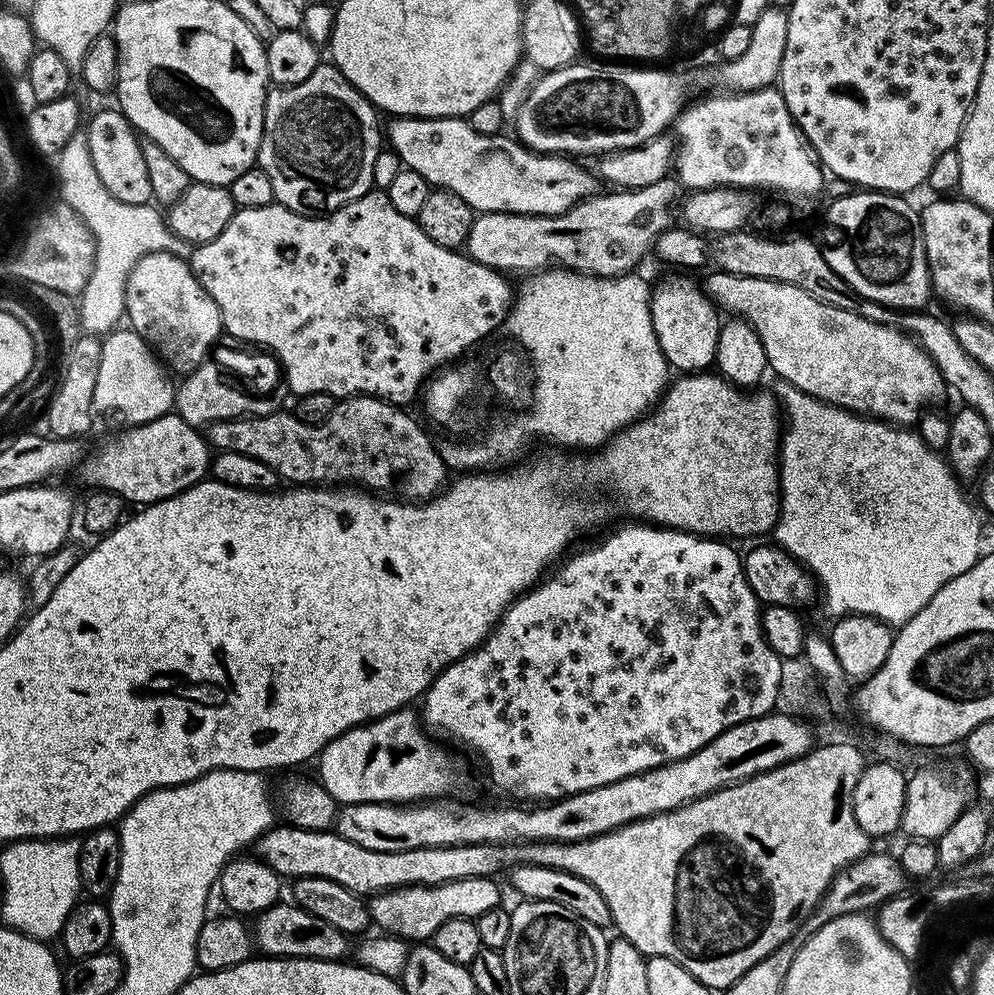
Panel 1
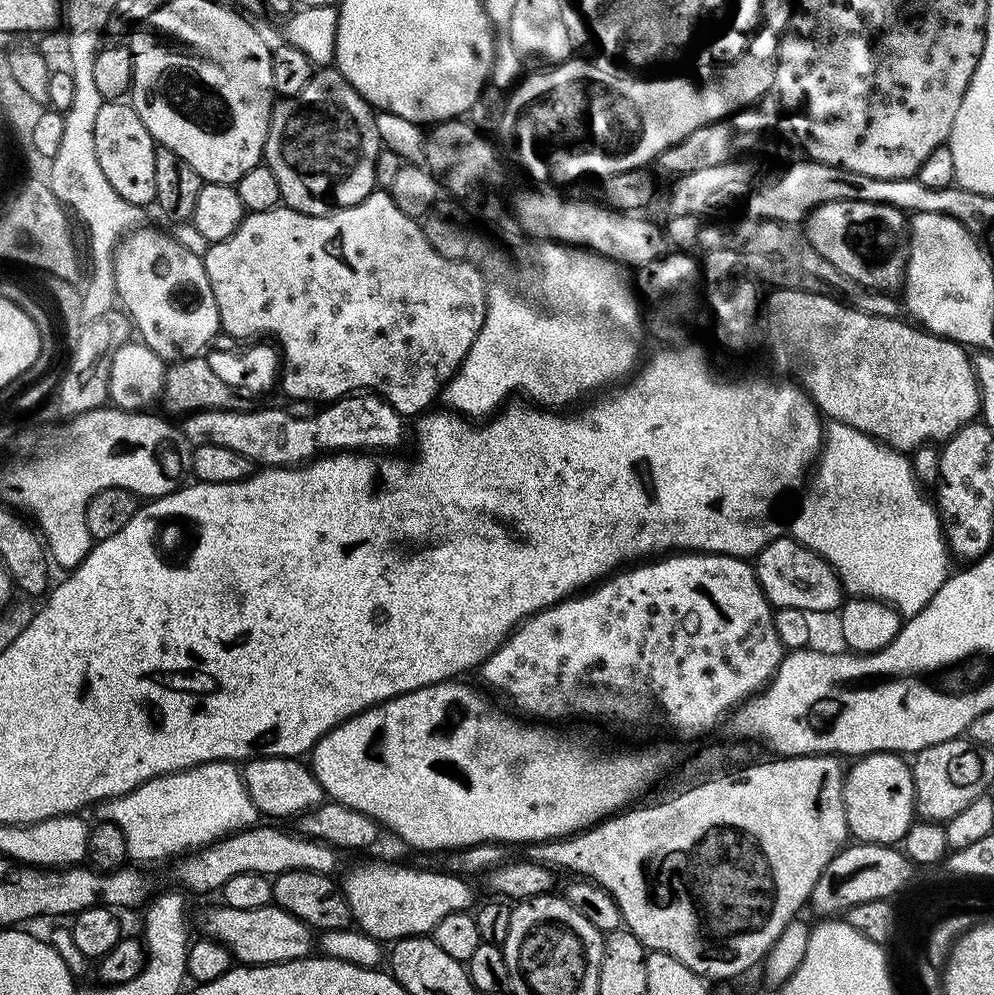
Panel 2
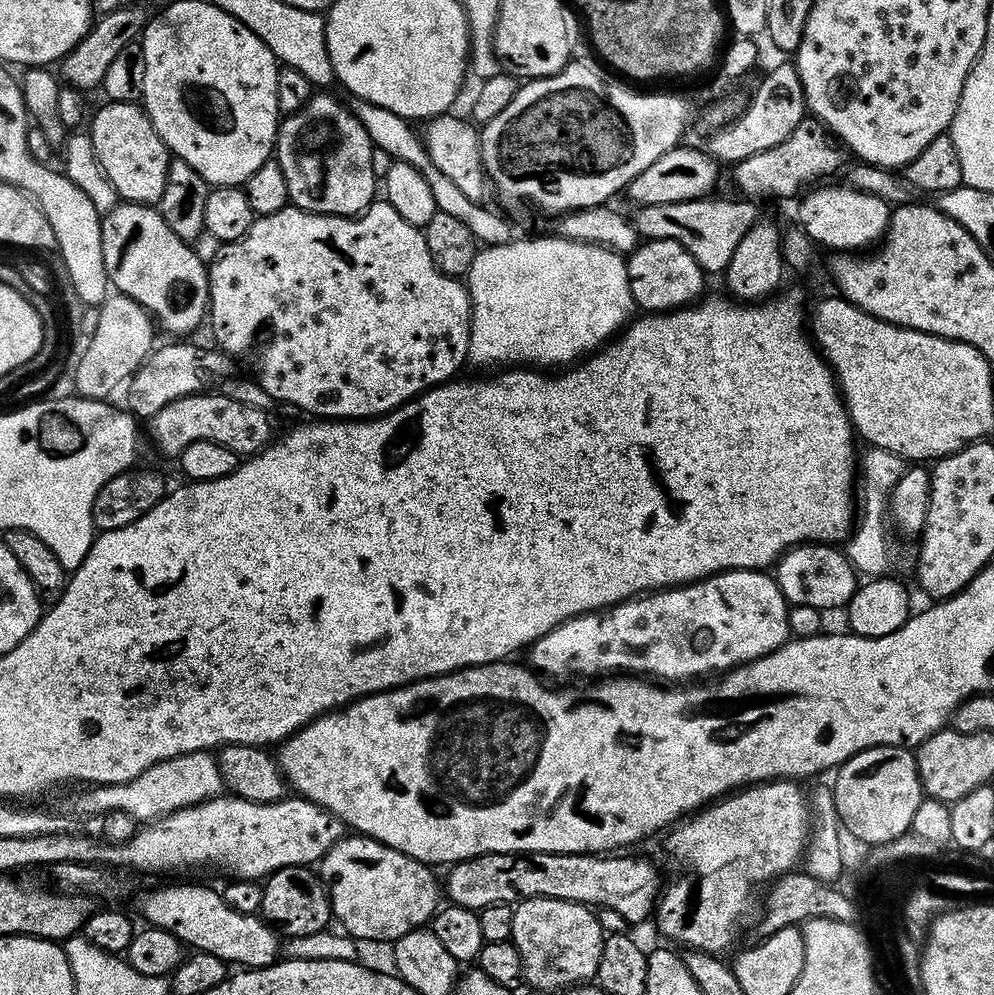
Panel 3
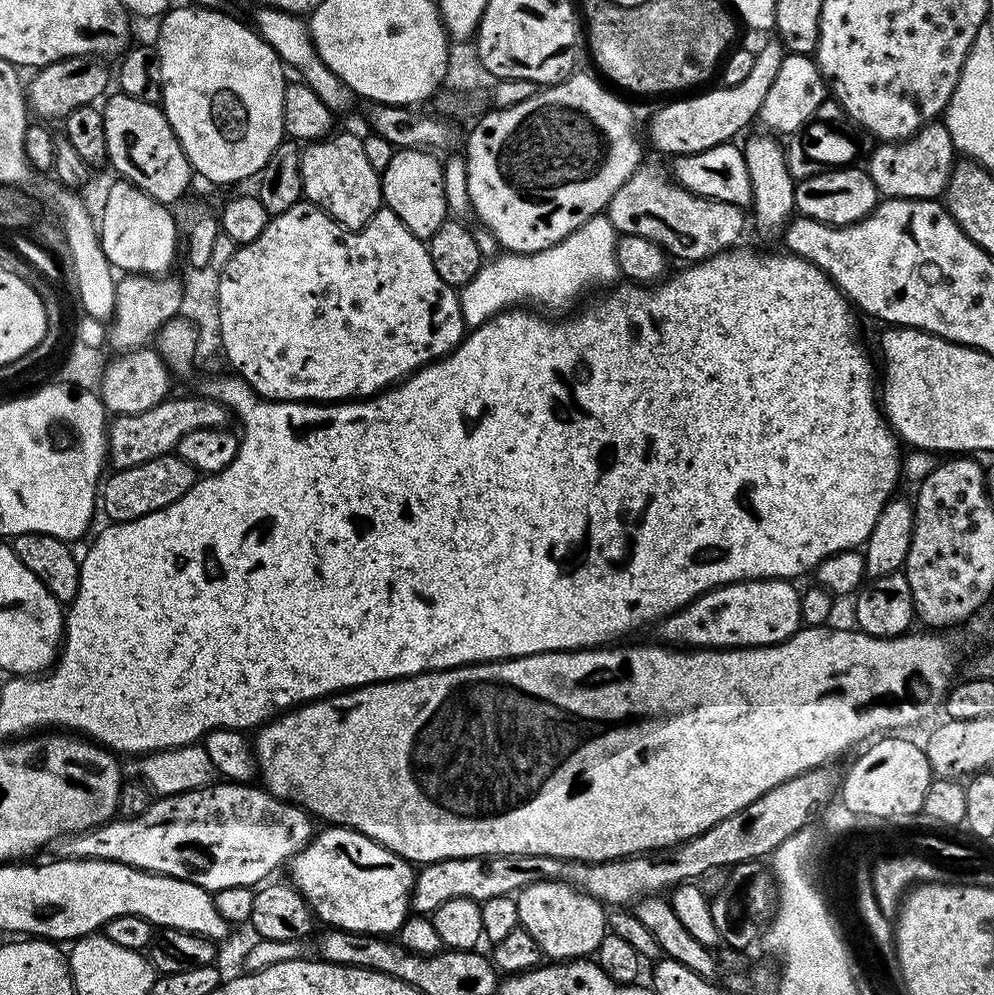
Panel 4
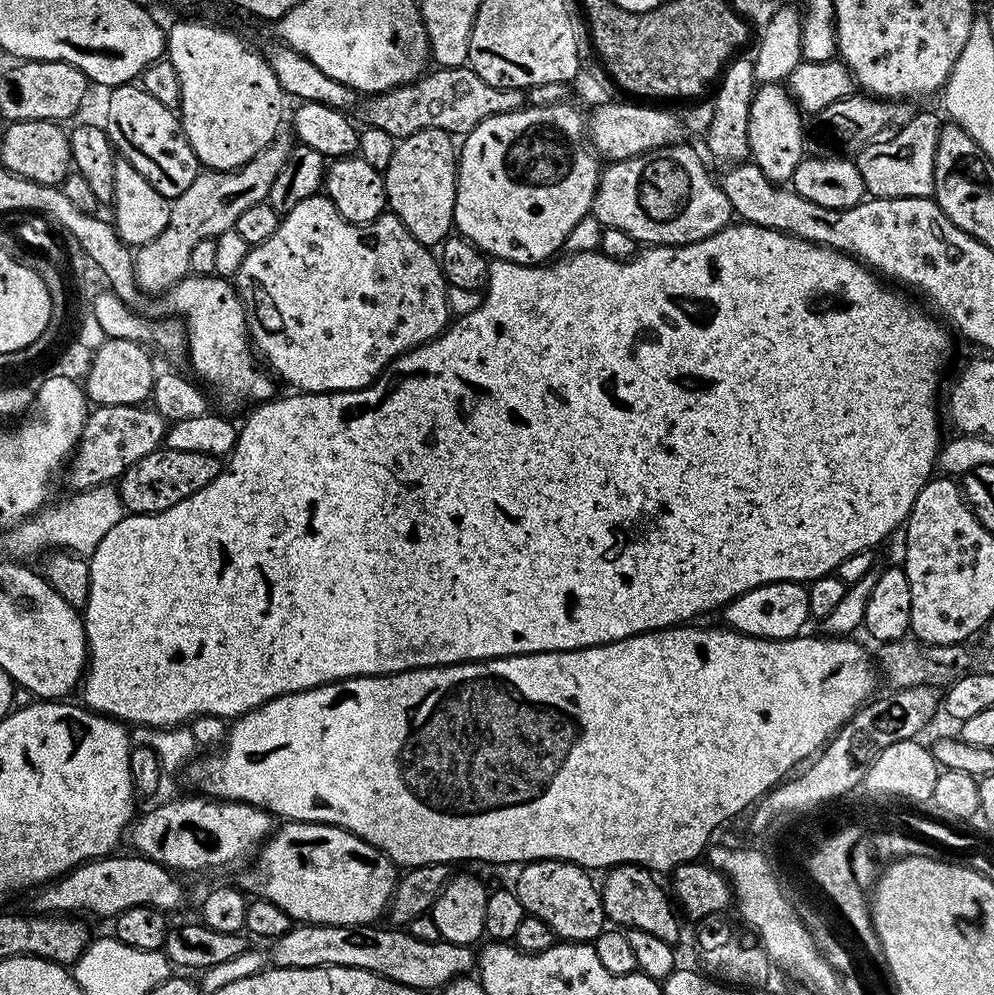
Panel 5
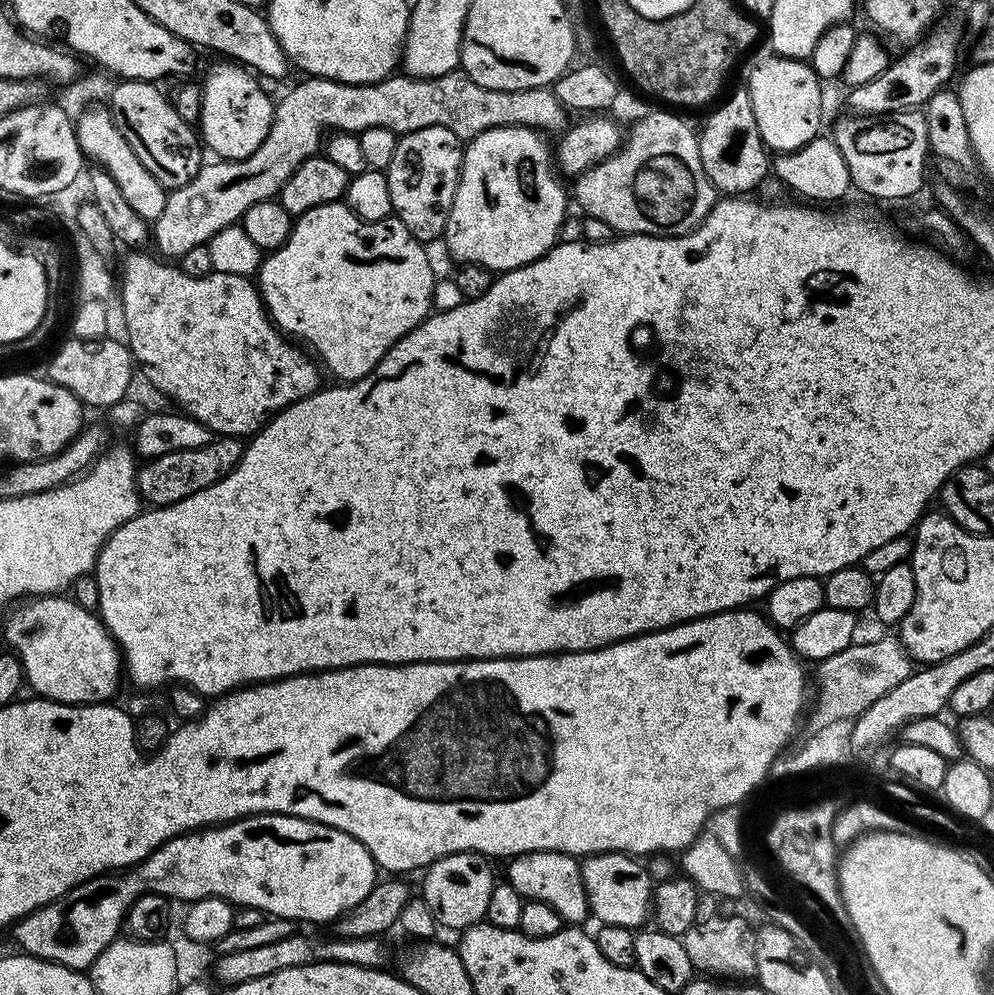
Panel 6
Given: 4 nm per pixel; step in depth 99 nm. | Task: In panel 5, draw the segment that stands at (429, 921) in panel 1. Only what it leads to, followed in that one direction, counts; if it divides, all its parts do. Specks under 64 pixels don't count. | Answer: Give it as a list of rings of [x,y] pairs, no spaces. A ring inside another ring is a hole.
[[[281,823],[260,845],[251,864],[252,869],[238,881],[239,887],[253,897],[274,902],[293,921],[306,924],[376,924],[385,915],[398,879],[397,865],[386,853],[332,824]]]

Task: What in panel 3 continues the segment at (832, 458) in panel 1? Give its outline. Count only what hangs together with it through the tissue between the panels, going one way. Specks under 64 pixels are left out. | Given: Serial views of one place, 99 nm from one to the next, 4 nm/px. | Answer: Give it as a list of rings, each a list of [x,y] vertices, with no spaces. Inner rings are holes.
[[[869,447],[867,451],[868,453],[865,456],[863,453],[858,460],[858,519],[846,541],[846,551],[848,560],[857,573],[868,578],[880,578],[892,564],[892,548],[888,545],[890,524],[886,519],[888,496],[898,478],[902,478],[906,461],[901,456],[895,456],[881,448]]]

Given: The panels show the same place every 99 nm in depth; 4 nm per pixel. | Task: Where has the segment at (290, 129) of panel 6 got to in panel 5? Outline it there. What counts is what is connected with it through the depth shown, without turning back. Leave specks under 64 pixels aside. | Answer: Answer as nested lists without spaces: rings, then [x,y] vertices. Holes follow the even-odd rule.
[[[467,66],[437,67],[435,71],[429,71],[408,84],[369,95],[365,99],[368,101],[364,104],[363,123],[370,128],[386,130],[386,134],[398,142],[427,128],[451,132],[453,137],[460,138],[474,130],[478,122],[486,122],[486,118],[525,107],[526,92],[523,88],[490,86],[490,82],[482,82],[482,78],[478,78],[478,74],[474,74],[474,70]],[[284,134],[277,135],[272,143],[240,168],[231,168],[228,172],[201,171],[200,175],[194,178],[194,182],[190,182],[189,188],[182,190],[182,194],[178,194],[171,201],[170,222],[166,222],[166,230],[162,230],[158,238],[139,245],[134,252],[136,286],[141,293],[163,294],[173,288],[189,275],[190,253],[193,252],[194,246],[198,246],[198,242],[215,240],[224,232],[233,231],[238,218],[245,210],[267,201],[270,185],[278,175],[278,170],[282,170],[282,165],[294,146],[293,141],[289,140]]]

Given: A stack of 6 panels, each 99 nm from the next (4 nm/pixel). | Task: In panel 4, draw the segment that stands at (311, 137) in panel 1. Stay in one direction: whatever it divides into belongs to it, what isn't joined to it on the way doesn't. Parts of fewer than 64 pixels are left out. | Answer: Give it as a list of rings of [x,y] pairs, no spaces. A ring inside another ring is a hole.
[[[338,132],[303,145],[300,154],[303,199],[323,208],[345,228],[359,230],[382,207],[384,195],[380,189],[380,173],[366,159],[364,141],[359,135],[356,137],[352,132]]]

